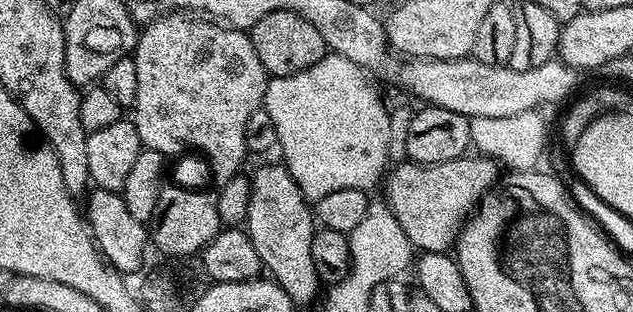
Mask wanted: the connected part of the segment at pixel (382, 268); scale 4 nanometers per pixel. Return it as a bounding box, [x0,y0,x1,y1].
[347,198,414,287]

